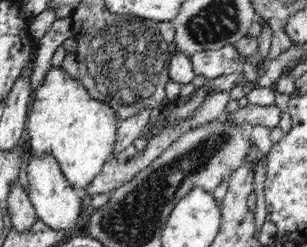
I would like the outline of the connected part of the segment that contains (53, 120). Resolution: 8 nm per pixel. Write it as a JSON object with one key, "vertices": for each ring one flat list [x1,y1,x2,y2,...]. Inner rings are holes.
{"vertices":[[53,67,45,74,44,82,33,96,28,116,26,132,28,132,30,150,36,155,52,155,58,161,60,171,66,180,80,192,100,174,104,163,112,156,117,139,118,118,110,105,92,98,86,88,68,75,62,67]]}

